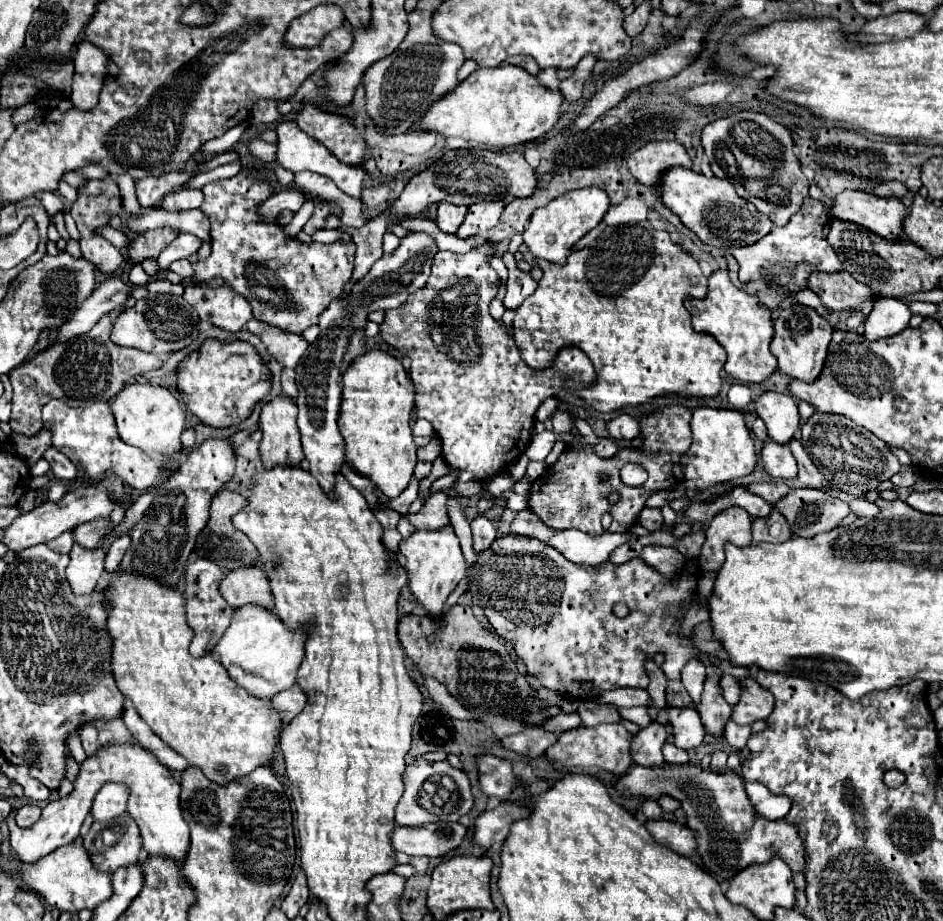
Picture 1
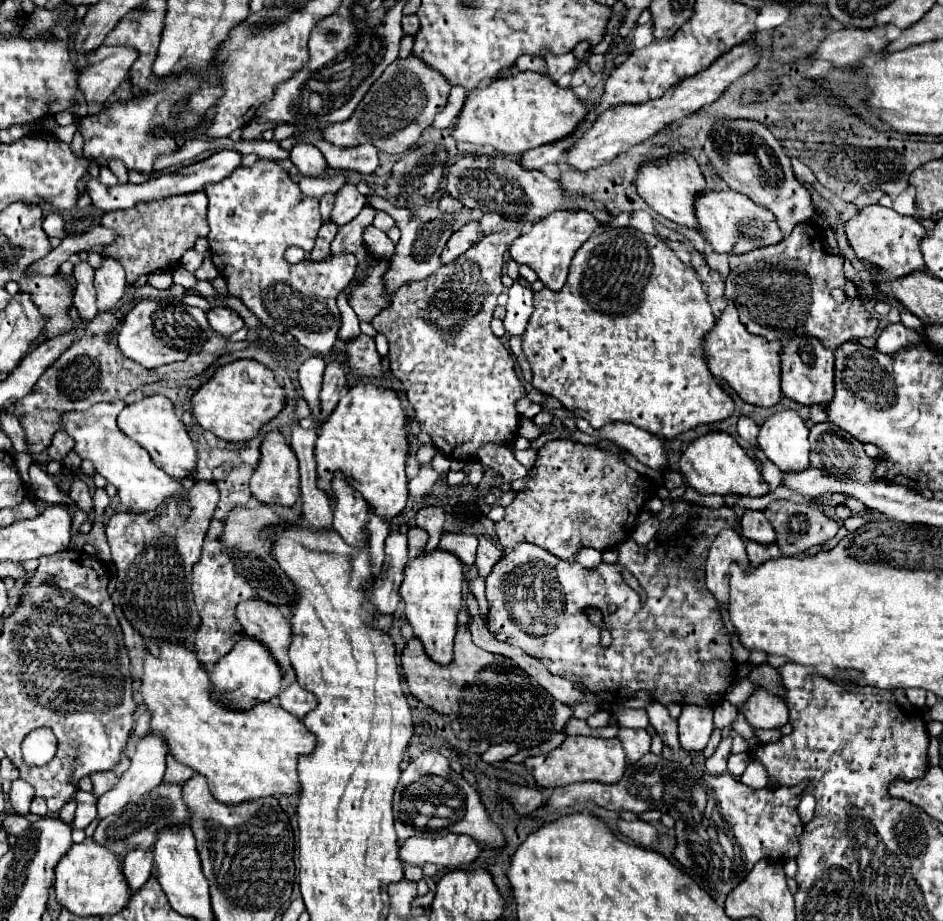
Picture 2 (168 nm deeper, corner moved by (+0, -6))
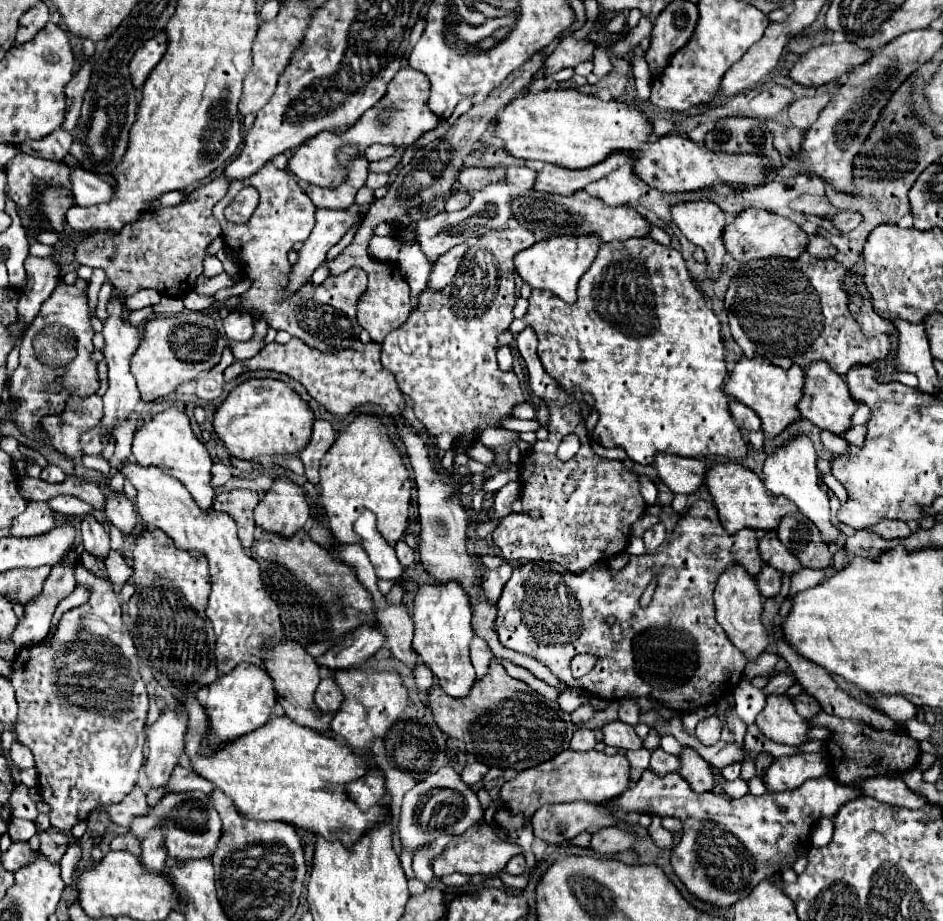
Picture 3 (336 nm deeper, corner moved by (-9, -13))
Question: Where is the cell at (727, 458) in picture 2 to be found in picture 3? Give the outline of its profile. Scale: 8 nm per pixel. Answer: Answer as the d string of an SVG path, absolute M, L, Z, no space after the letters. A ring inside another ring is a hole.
M716 464L706 474L706 486L712 494L720 522L728 534L736 534L742 528L770 532L770 530L778 528L778 522L786 514L798 512L798 508L792 502L788 502L786 498L770 494L770 490L766 490L766 486L762 484L762 480L752 470L748 470L740 464Z

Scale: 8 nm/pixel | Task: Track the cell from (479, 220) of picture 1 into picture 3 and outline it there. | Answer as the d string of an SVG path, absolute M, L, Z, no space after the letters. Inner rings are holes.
M466 244L454 246L446 254L442 254L442 258L438 258L438 262L434 262L432 274L428 278L428 288L430 290L442 290L452 280L452 276L456 274L458 264L460 264L460 260L462 260L466 250L468 250Z

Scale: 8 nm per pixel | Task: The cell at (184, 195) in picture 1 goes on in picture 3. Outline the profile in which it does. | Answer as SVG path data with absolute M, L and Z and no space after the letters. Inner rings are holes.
M220 174L210 184L204 184L188 194L186 202L174 208L156 208L142 220L128 224L120 234L90 234L76 246L76 260L82 266L102 268L108 280L122 294L132 296L142 288L152 288L162 296L184 296L194 290L196 278L202 274L202 260L208 256L208 246L222 234L220 222L212 216L212 206L228 192L230 178Z

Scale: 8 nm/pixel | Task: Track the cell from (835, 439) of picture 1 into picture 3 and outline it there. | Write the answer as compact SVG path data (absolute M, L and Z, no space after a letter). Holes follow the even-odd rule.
M822 430L820 432L820 438L822 438L824 448L828 448L834 456L836 454L844 454L848 450L848 442L842 436L836 436L836 434L830 434L828 430Z

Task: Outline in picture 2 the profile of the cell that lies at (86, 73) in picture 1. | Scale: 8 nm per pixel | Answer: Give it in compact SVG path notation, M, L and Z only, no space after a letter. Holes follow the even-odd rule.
M101 45L97 51L85 55L87 65L79 71L77 85L83 91L87 103L103 105L109 95L127 77L137 51L131 47L107 47Z

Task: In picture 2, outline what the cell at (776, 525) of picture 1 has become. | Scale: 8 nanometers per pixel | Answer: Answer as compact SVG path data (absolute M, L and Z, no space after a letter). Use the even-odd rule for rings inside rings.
M747 541L747 555L749 555L749 561L751 565L761 565L769 559L777 559L781 557L781 549L777 547L777 543L769 543L769 545L763 545L763 543L753 543L753 541Z

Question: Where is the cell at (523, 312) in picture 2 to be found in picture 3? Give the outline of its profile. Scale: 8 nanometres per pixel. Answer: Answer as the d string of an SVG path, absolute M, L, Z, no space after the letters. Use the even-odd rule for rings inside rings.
M524 328L518 336L516 336L516 346L520 356L526 362L528 368L528 376L530 376L530 386L534 388L536 394L540 394L540 398L544 400L546 408L550 410L550 420L548 420L548 438L544 442L536 442L530 450L530 454L524 454L520 464L518 464L518 478L520 478L520 500L524 506L522 514L510 514L506 518L500 520L500 524L496 526L496 530L492 532L494 544L502 550L502 558L506 560L548 560L548 562L558 562L562 568L566 568L568 572L580 574L582 570L594 566L598 560L608 560L616 554L620 554L626 548L626 542L630 538L630 526L646 512L646 502L640 496L640 484L636 480L636 476L632 472L628 472L624 468L622 462L618 460L604 460L598 458L592 448L590 448L590 440L588 440L588 430L584 426L584 420L580 416L582 408L580 402L566 394L564 390L558 390L558 382L554 384L552 378L546 374L546 370L540 364L540 358L536 354L536 334L532 328ZM566 434L576 434L580 438L580 450L574 458L570 458L568 462L562 462L556 456L556 448L560 444L560 440ZM528 508L540 508L542 510L542 518L532 520L526 510Z

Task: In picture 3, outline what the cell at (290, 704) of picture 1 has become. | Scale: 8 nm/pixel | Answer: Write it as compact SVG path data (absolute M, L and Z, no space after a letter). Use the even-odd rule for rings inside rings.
M334 678L320 680L316 690L316 706L322 712L334 712L338 710L338 706L342 706L342 690L334 686Z

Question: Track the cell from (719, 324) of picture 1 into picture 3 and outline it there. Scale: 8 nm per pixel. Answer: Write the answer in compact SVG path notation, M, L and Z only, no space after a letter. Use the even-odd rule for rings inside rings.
M758 356L752 360L742 358L740 362L736 362L724 390L730 398L744 402L748 408L752 408L758 414L758 418L762 420L764 436L772 440L792 422L800 420L798 402L804 394L804 370L800 366L782 370L780 366L774 366L766 358L758 358Z

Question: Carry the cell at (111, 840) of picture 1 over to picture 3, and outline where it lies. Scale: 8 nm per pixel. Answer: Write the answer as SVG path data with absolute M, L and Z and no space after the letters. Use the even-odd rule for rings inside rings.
M180 792L166 794L154 808L150 808L150 816L134 818L132 832L142 840L154 826L160 826L166 838L166 848L170 858L174 860L200 860L210 858L218 846L218 838L222 836L222 822L214 806L210 806L210 796L204 792Z

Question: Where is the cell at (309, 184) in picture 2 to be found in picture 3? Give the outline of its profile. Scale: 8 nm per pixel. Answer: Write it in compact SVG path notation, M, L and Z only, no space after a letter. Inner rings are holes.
M398 150L398 152L394 152L390 158L386 158L386 160L380 160L380 162L372 162L370 164L370 172L390 172L398 162L400 162L400 158L402 158L402 150Z

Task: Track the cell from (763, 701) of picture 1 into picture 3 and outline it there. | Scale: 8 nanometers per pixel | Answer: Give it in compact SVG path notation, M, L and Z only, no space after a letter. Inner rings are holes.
M770 694L766 708L758 714L756 724L760 732L778 744L800 746L808 742L808 722L796 712L792 698L786 694Z

